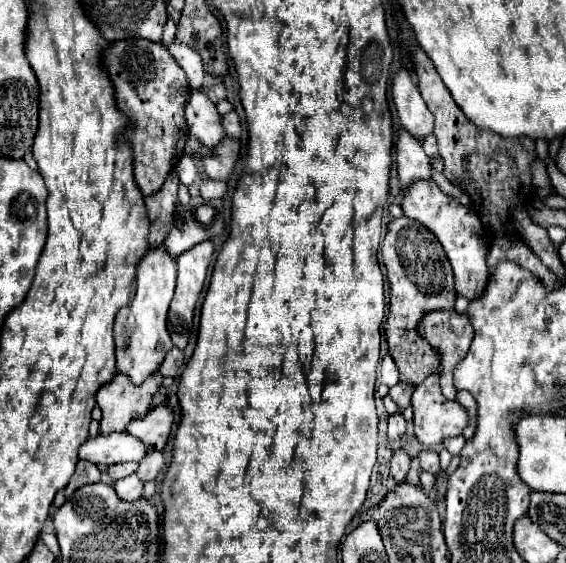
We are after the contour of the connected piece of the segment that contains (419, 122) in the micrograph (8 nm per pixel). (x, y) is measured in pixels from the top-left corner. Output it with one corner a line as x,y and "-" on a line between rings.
400,68
392,80
392,100
400,118
400,124
416,138
426,138
434,128
434,114
430,114
426,102
420,96
408,70

